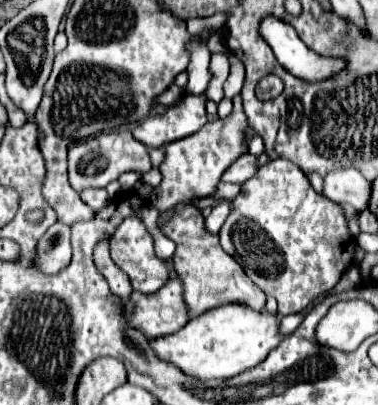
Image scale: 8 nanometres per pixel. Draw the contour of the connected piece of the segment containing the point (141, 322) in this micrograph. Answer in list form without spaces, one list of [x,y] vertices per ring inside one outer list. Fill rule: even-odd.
[[[173,275],[157,293],[143,295],[133,291],[131,301],[123,303],[123,307],[135,327],[139,327],[149,339],[171,335],[191,321],[183,299],[183,283],[177,275]]]

